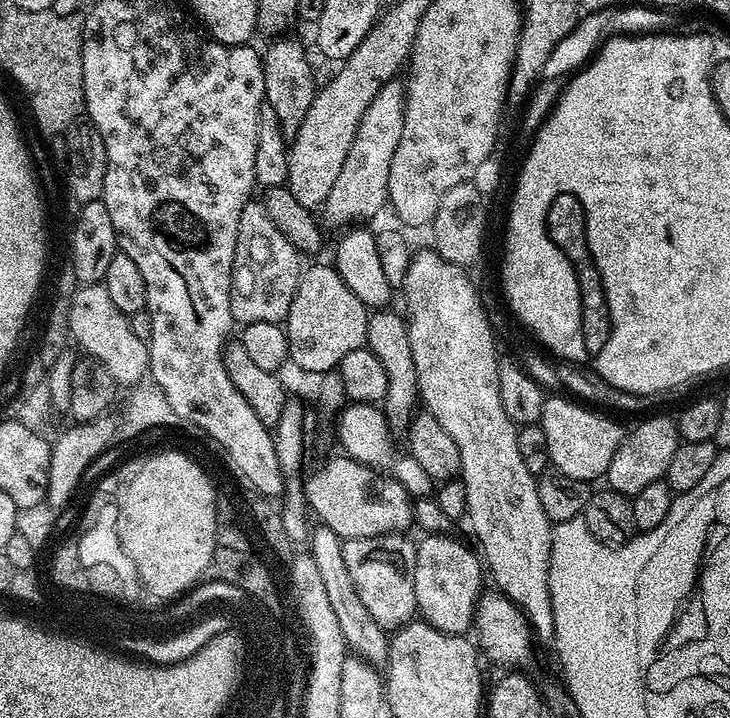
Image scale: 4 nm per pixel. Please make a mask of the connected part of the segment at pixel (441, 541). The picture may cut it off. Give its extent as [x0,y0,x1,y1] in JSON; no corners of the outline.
[414,534,486,636]

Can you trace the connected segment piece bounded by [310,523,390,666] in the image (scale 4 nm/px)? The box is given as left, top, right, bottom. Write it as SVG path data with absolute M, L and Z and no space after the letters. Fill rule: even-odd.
M317 523L311 529L311 563L316 564L318 574L326 588L327 601L330 602L331 609L334 610L335 617L338 618L338 625L344 635L344 643L355 655L367 664L373 666L384 666L388 663L388 641L389 633L366 610L362 598L358 598L358 590L354 586L354 578L350 578L350 569L346 566L346 558L342 558L344 541L334 530L330 530L324 524Z

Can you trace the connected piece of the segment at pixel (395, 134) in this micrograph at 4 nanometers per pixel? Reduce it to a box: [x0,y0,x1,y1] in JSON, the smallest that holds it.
[322,78,405,226]

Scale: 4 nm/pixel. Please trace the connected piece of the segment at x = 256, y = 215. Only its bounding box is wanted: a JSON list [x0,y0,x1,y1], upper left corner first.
[230,202,302,326]

